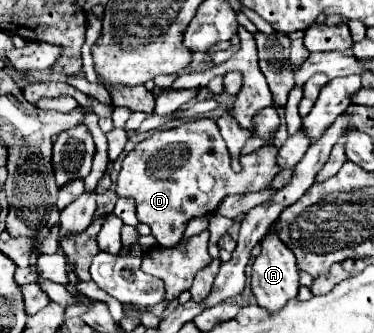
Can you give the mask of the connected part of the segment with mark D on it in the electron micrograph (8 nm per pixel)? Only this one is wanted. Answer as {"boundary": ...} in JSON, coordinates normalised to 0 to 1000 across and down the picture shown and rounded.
{"boundary":[[[545,351],[487,369],[465,387],[412,393],[396,417],[369,429],[326,483],[310,580],[321,592],[358,592],[374,670],[401,676],[406,706],[433,742],[460,742],[476,736],[492,682],[513,652],[578,634],[599,592],[717,568],[749,514],[738,495],[738,459],[743,447],[733,435],[711,435],[644,468],[647,511],[631,520],[615,502],[615,459],[578,363]]]}

